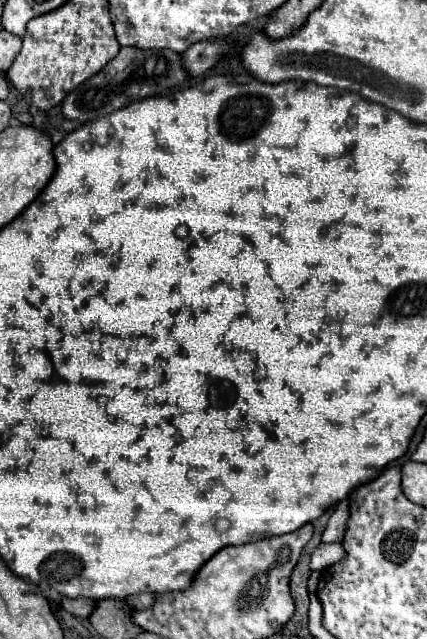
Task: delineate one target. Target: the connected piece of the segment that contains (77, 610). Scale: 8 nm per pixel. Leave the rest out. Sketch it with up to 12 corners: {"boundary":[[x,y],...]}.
{"boundary":[[62,599],[62,607],[78,617],[90,617],[94,601]]}

